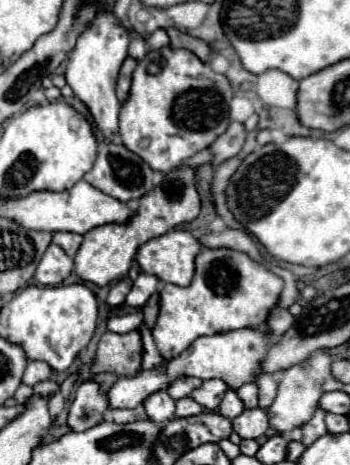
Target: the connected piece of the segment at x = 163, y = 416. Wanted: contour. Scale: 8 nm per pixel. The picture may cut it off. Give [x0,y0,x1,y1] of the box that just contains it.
[143,391,175,423]

